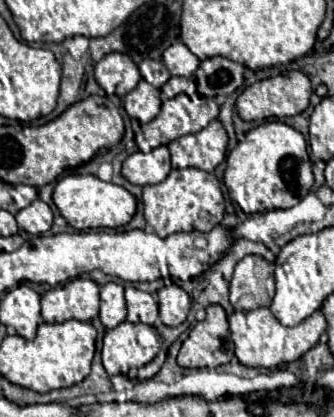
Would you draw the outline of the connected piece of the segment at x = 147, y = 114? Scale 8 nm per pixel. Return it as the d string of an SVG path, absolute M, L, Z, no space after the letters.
M141 80L123 99L124 110L139 122L149 122L159 114L161 108L161 92L151 84Z

